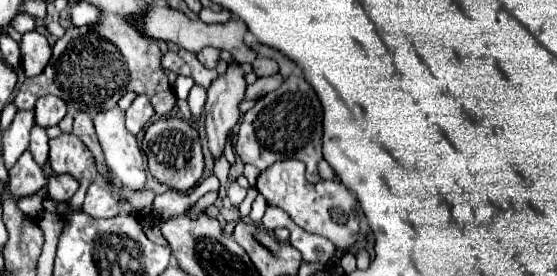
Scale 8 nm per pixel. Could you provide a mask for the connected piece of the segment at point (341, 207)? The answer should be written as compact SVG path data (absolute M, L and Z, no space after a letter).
M300 160L274 162L274 166L260 172L256 182L258 192L266 198L268 204L286 210L300 228L332 240L342 250L350 250L356 244L360 224L356 214L356 196L340 180L322 180L318 184L310 184L304 172L306 166Z

